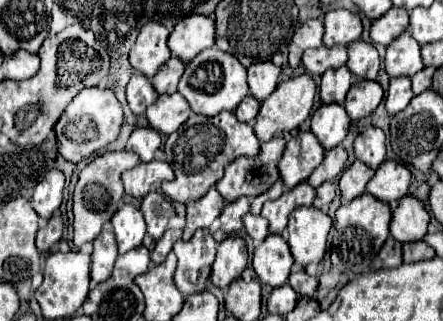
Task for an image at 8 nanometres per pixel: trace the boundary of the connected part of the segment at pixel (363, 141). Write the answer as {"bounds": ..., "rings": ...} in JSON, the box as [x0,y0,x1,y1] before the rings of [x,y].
{"bounds":[354,127,386,169],"rings":[[[378,127],[364,129],[356,137],[356,141],[354,141],[354,153],[368,167],[376,169],[384,161],[384,153],[386,153],[386,137],[384,137],[384,131],[378,129]]]}

